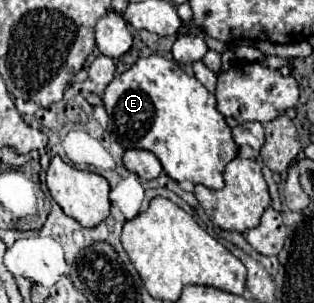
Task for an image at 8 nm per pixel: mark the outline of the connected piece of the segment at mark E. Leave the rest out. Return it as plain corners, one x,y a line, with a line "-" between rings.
152,53
150,57
140,57
128,71
114,77
102,95
102,103
110,115
108,131
124,149
146,149
158,157
164,171
174,181
192,181
206,185
208,189
222,189
224,167
238,155
236,143
232,139
230,127
224,115
216,107
216,99
206,91
206,87
192,75
188,75
176,61

